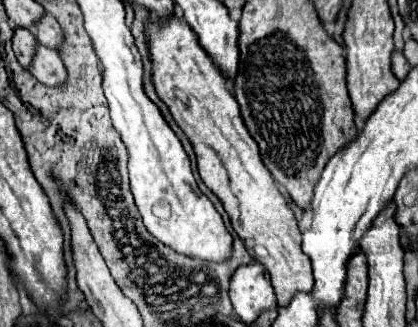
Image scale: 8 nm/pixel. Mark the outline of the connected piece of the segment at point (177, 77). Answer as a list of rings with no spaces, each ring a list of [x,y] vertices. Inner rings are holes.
[[[181,16],[171,18],[167,24],[151,20],[147,26],[147,42],[157,94],[193,142],[201,180],[223,202],[247,252],[271,274],[279,306],[287,306],[295,292],[311,290],[311,260],[301,250],[301,230],[297,220],[287,206],[283,192],[271,178],[271,172],[263,166],[257,142],[243,124],[239,104],[227,86],[225,76],[199,46],[195,32]]]

